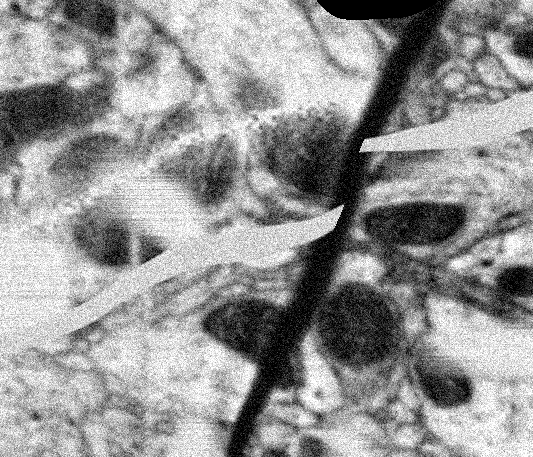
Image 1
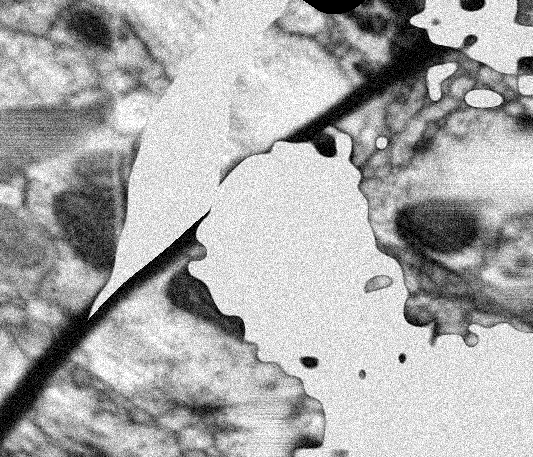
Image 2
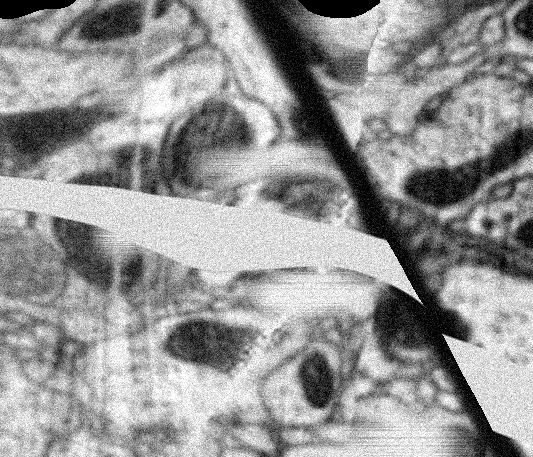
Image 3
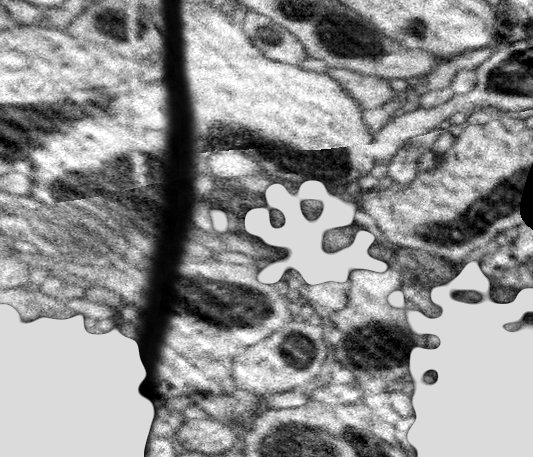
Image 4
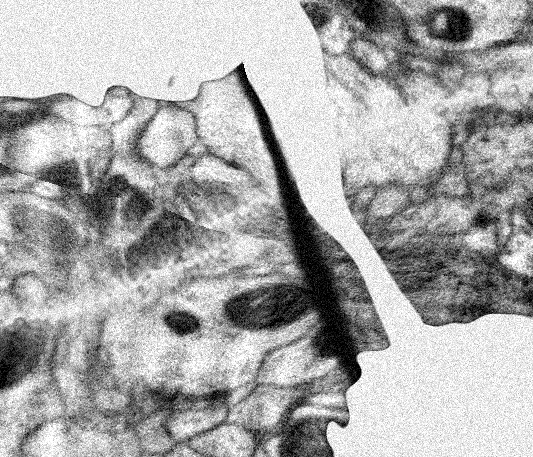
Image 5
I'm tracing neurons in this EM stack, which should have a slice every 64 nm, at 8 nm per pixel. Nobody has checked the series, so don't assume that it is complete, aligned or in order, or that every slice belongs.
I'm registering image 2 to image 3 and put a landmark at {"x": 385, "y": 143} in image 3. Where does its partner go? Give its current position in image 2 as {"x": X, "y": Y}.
{"x": 379, "y": 184}

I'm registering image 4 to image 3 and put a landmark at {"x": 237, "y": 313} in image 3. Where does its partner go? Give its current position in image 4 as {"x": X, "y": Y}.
{"x": 234, "y": 268}

